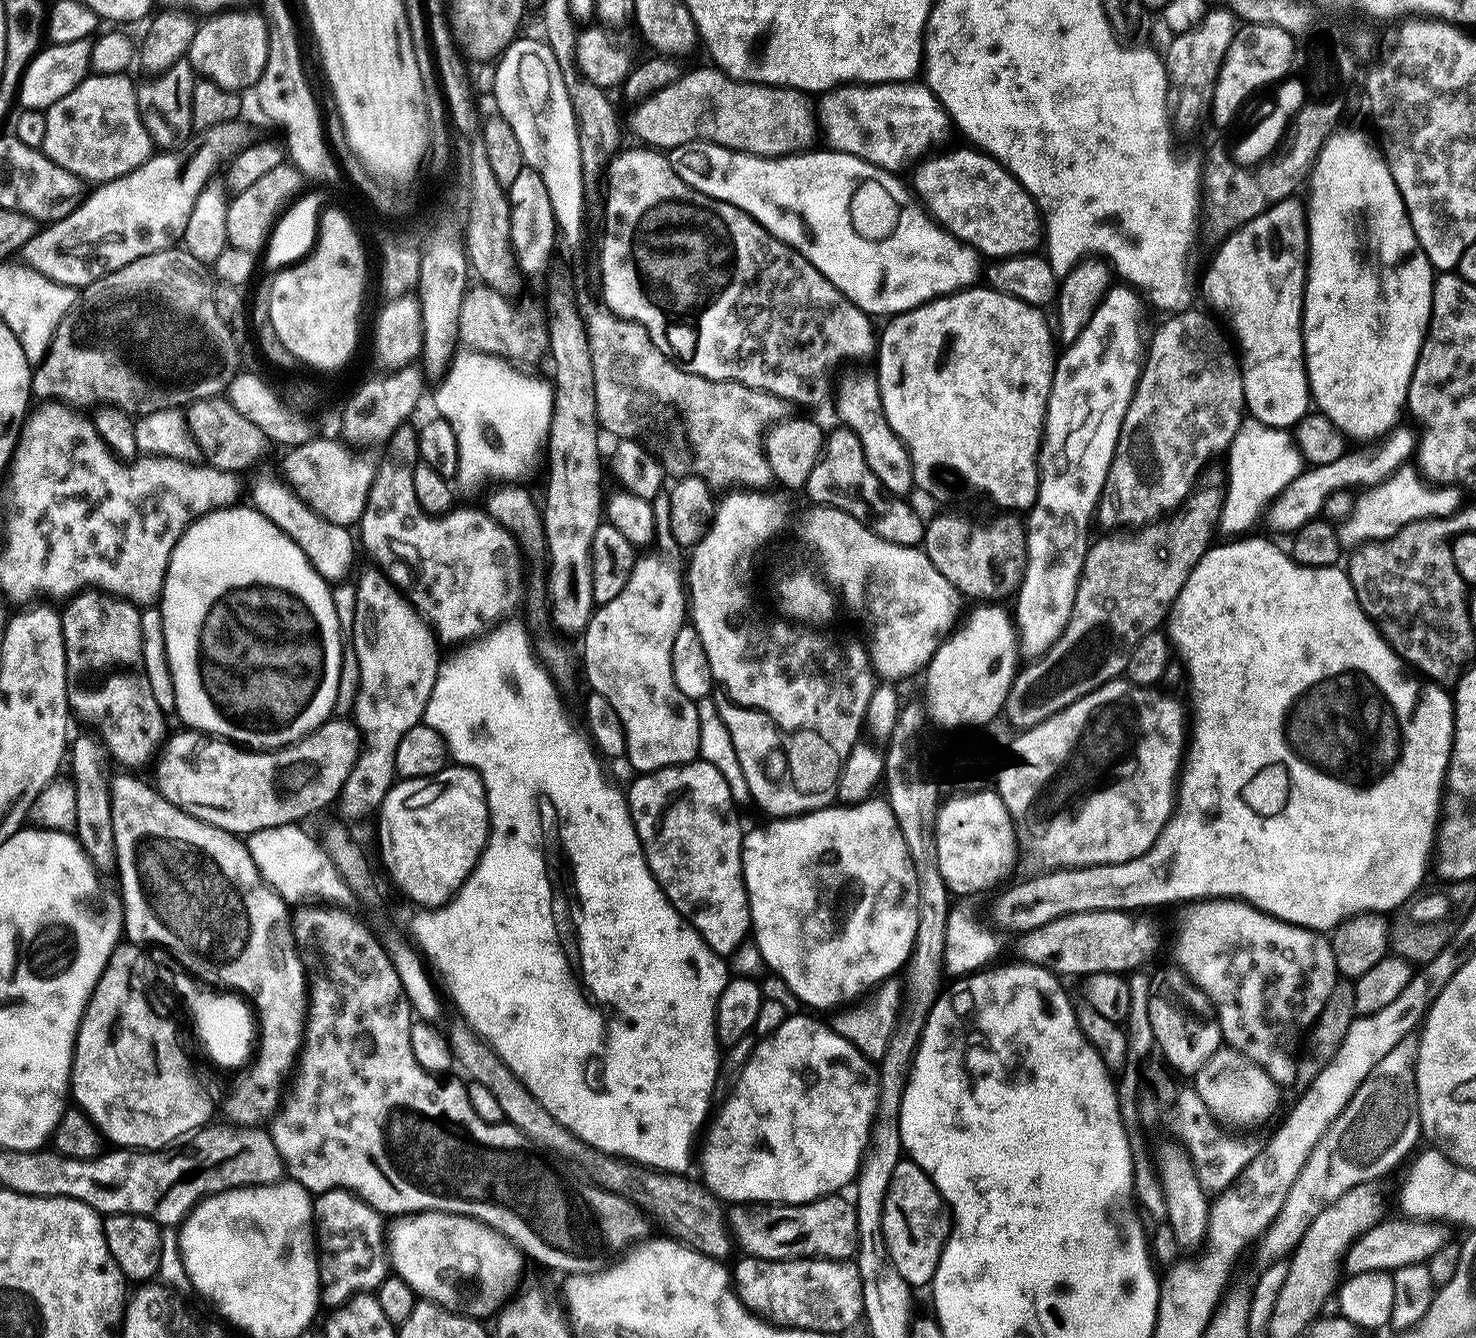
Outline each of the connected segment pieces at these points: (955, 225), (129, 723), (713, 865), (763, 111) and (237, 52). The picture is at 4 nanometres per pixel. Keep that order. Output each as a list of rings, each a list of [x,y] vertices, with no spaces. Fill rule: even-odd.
[[[975,146],[964,147],[968,148],[956,148],[941,156],[929,155],[915,165],[916,173],[912,176],[912,184],[910,180],[910,188],[917,201],[944,231],[985,257],[1003,258],[1035,253],[1042,244],[1042,217],[1032,195],[993,156]]]
[[[81,590],[67,601],[68,609],[63,609],[60,621],[62,622],[62,634],[64,635],[64,653],[66,654],[66,666],[68,667],[68,703],[71,711],[76,712],[84,720],[96,724],[95,731],[102,738],[105,746],[111,755],[111,759],[118,765],[125,764],[125,769],[136,770],[139,764],[144,763],[157,748],[165,741],[166,731],[164,732],[164,720],[166,714],[158,706],[154,698],[154,693],[150,691],[150,682],[146,682],[144,677],[144,663],[142,662],[142,630],[140,629],[141,609],[133,604],[131,600],[123,599],[119,596],[109,594],[103,590]]]
[[[697,758],[691,764],[675,764],[673,768],[659,768],[656,772],[637,775],[628,786],[628,809],[640,845],[644,847],[648,868],[654,874],[658,886],[706,942],[706,946],[710,946],[710,950],[722,957],[731,957],[749,939],[752,915],[744,881],[742,827],[736,817],[738,808],[732,801],[726,779],[714,766]]]
[[[707,66],[708,68],[696,68],[693,72],[685,71],[679,79],[673,83],[668,84],[662,90],[655,92],[652,96],[648,96],[644,101],[639,101],[633,108],[632,114],[632,130],[641,139],[639,140],[643,145],[651,147],[656,150],[671,150],[677,148],[678,145],[691,144],[695,145],[697,142],[702,144],[717,144],[723,148],[729,148],[735,152],[749,152],[751,156],[790,156],[799,154],[805,150],[813,147],[814,138],[817,139],[817,123],[814,113],[814,104],[805,93],[800,92],[796,88],[777,88],[771,84],[751,84],[745,80],[735,80],[721,72],[715,66]]]
[[[236,8],[233,12],[221,10],[207,17],[208,21],[201,23],[194,34],[194,42],[190,42],[190,50],[187,61],[201,77],[213,80],[230,90],[243,93],[244,88],[251,89],[262,78],[262,70],[266,70],[266,58],[268,57],[268,21],[263,11],[247,12],[244,8]]]

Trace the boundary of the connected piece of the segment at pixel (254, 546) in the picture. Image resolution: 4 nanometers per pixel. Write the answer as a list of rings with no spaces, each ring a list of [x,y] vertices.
[[[251,506],[240,507],[218,508],[193,519],[180,535],[180,540],[174,546],[168,563],[168,573],[164,576],[164,590],[159,597],[158,607],[166,634],[166,654],[174,678],[175,715],[180,716],[181,722],[184,723],[181,725],[189,729],[213,738],[223,738],[249,750],[285,748],[295,740],[309,736],[315,728],[325,724],[333,715],[338,694],[342,647],[340,623],[338,614],[334,614],[332,588],[329,581],[323,580],[317,574],[312,563],[306,558],[306,554],[302,554],[302,550],[298,550],[296,543],[285,532],[278,530],[278,526],[274,526],[274,522],[267,520],[261,512],[257,512]]]

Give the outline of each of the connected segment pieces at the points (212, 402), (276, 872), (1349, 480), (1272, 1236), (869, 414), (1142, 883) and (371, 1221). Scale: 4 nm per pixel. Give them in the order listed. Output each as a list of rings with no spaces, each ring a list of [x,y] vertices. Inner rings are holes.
[[[196,398],[193,401],[186,408],[187,430],[211,467],[238,474],[263,452],[266,438],[262,430],[258,430],[250,418],[238,414],[226,398]]]
[[[283,824],[281,828],[263,828],[247,837],[248,853],[250,858],[254,858],[261,881],[274,889],[289,906],[295,906],[299,900],[308,900],[311,896],[321,896],[324,902],[338,902],[334,900],[346,895],[346,885],[329,856],[329,849],[300,828],[303,827]]]
[[[1397,426],[1393,428],[1391,432],[1387,433],[1387,435],[1385,435],[1379,443],[1372,447],[1376,446],[1377,448],[1372,448],[1369,452],[1355,452],[1355,450],[1349,450],[1345,452],[1342,458],[1338,458],[1338,462],[1317,464],[1302,471],[1291,484],[1286,486],[1286,488],[1277,495],[1274,502],[1272,502],[1268,514],[1268,518],[1270,516],[1271,526],[1278,532],[1288,532],[1287,534],[1294,534],[1306,522],[1317,519],[1317,517],[1323,513],[1324,503],[1335,492],[1370,489],[1382,483],[1384,480],[1387,480],[1389,476],[1394,475],[1397,470],[1403,468],[1404,465],[1407,465],[1409,461],[1417,455],[1418,436],[1417,433],[1412,433],[1408,428]]]
[[[1415,1035],[1402,1038],[1402,1042],[1398,1042],[1398,1046],[1394,1046],[1394,1050],[1390,1050],[1374,1070],[1370,1070],[1340,1117],[1313,1146],[1282,1210],[1263,1233],[1259,1243],[1261,1265],[1275,1264],[1291,1253],[1304,1237],[1312,1219],[1323,1208],[1342,1198],[1342,1194],[1351,1188],[1376,1182],[1372,1180],[1386,1175],[1400,1163],[1403,1165],[1413,1155],[1412,1147],[1422,1140],[1420,1107],[1416,1097],[1417,1047]]]
[[[872,386],[866,390],[860,388],[856,392],[858,398],[844,400],[840,404],[839,423],[849,428],[862,442],[862,450],[866,454],[866,462],[870,470],[879,478],[885,492],[892,493],[897,498],[907,497],[908,491],[913,491],[912,460],[908,457],[908,447],[900,441],[898,434],[890,426],[884,413],[884,407],[879,400],[879,389]]]
[[[1236,538],[1233,544],[1220,544],[1217,548],[1205,551],[1200,561],[1192,567],[1190,578],[1186,578],[1186,586],[1182,586],[1180,596],[1170,609],[1170,615],[1166,621],[1166,632],[1170,637],[1177,653],[1184,652],[1184,660],[1188,663],[1188,680],[1192,683],[1192,690],[1196,698],[1196,725],[1190,728],[1190,749],[1184,764],[1184,771],[1178,786],[1178,805],[1168,825],[1160,832],[1159,838],[1149,852],[1144,853],[1138,860],[1128,860],[1124,865],[1126,878],[1129,882],[1120,882],[1115,888],[1115,894],[1124,898],[1127,909],[1148,910],[1144,908],[1156,908],[1163,900],[1188,900],[1187,902],[1199,902],[1209,898],[1231,898],[1243,901],[1254,908],[1275,916],[1278,920],[1284,920],[1288,924],[1295,924],[1298,928],[1310,928],[1313,932],[1327,933],[1343,920],[1357,916],[1359,912],[1375,912],[1388,914],[1391,908],[1399,906],[1403,900],[1411,901],[1417,895],[1416,887],[1424,880],[1424,871],[1430,868],[1430,861],[1434,856],[1434,845],[1438,837],[1438,821],[1442,816],[1442,797],[1446,792],[1446,777],[1448,775],[1448,762],[1452,758],[1452,737],[1456,734],[1456,717],[1454,715],[1454,700],[1448,696],[1443,687],[1435,682],[1425,683],[1425,688],[1420,692],[1421,681],[1415,675],[1407,676],[1404,673],[1406,664],[1400,659],[1399,654],[1388,645],[1384,635],[1377,630],[1372,619],[1362,610],[1358,598],[1354,594],[1352,584],[1348,581],[1348,573],[1335,566],[1331,568],[1307,568],[1297,564],[1287,551],[1284,552],[1276,544],[1268,540],[1246,540],[1248,538]]]
[[[332,1188],[329,1192],[321,1192],[315,1197],[312,1205],[312,1219],[314,1221],[315,1231],[315,1247],[318,1249],[319,1270],[320,1270],[320,1304],[328,1310],[337,1310],[347,1304],[355,1296],[361,1294],[372,1294],[377,1291],[380,1284],[383,1283],[390,1275],[390,1244],[386,1239],[386,1228],[384,1232],[385,1217],[376,1209],[371,1208],[365,1200],[361,1200],[354,1192],[348,1191],[346,1188]]]

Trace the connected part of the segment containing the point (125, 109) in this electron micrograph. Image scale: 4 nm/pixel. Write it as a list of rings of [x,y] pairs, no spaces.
[[[89,74],[66,98],[58,98],[45,112],[43,153],[81,182],[99,186],[118,180],[152,159],[152,136],[140,117],[137,85],[128,74]]]

